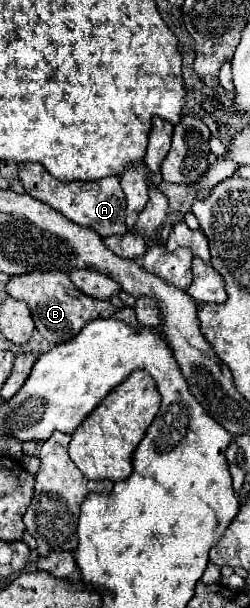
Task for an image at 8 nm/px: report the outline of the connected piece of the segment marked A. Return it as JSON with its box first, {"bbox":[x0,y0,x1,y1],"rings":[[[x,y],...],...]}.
{"bbox":[19,163,125,237],"rings":[[[21,163],[19,165],[19,179],[25,187],[25,193],[31,197],[45,201],[73,223],[91,227],[101,237],[107,235],[123,235],[125,227],[125,195],[121,191],[119,177],[105,177],[99,181],[59,181],[55,179],[43,165],[39,163]]]}

